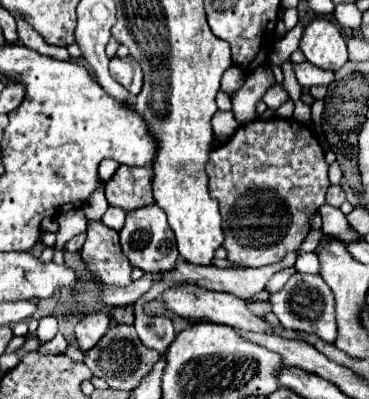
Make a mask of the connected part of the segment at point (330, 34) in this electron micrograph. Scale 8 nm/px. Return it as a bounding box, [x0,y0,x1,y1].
[299,18,347,72]

